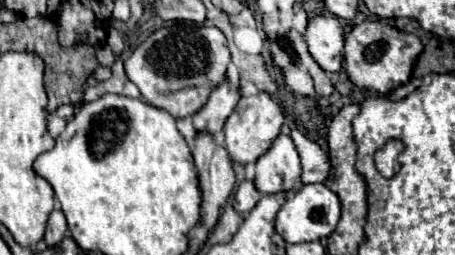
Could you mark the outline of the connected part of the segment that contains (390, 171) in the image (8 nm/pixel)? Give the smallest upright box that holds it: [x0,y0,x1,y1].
[374,139,404,178]

